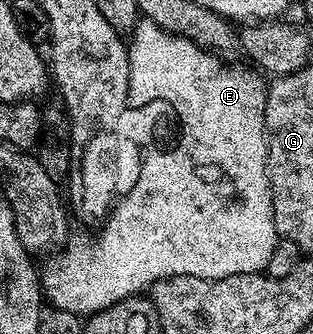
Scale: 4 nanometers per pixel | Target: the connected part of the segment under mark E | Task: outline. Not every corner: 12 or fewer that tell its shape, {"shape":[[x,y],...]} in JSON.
{"shape":[[136,21],[127,99],[183,97],[211,177],[114,202],[42,266],[90,315],[169,277],[266,270],[265,81]]}

